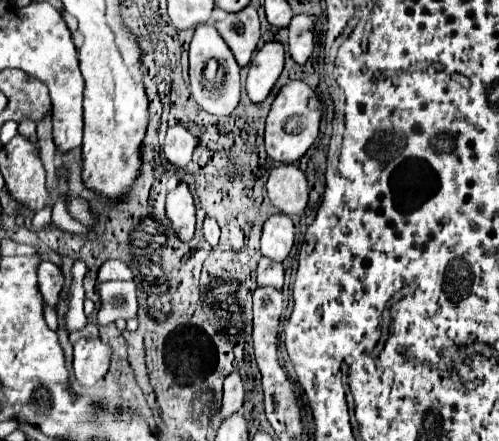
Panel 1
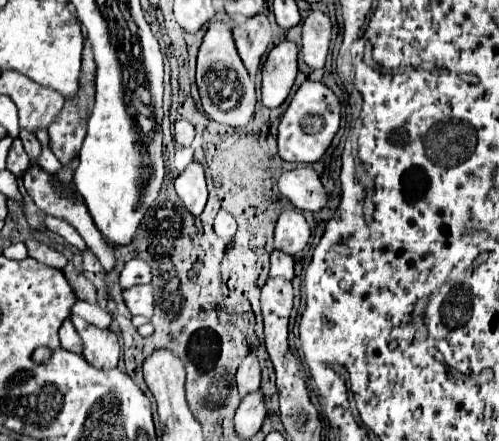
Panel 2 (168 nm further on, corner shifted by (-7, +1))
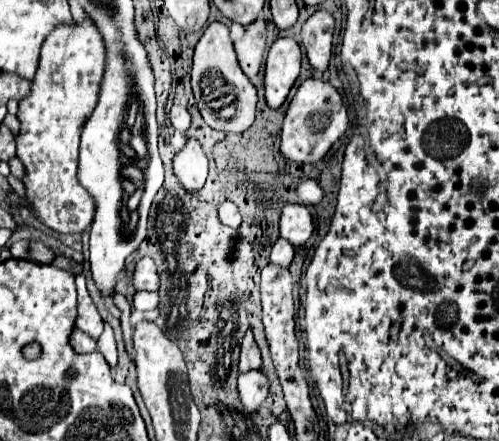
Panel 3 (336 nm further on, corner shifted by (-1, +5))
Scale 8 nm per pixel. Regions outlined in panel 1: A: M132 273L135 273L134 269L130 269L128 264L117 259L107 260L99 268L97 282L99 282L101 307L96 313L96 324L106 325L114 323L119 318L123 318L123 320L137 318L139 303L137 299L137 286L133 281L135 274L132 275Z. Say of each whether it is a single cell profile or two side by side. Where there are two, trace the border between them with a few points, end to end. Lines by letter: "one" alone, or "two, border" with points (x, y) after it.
A: two, border (132, 281), (113, 280), (101, 281), (99, 283)

